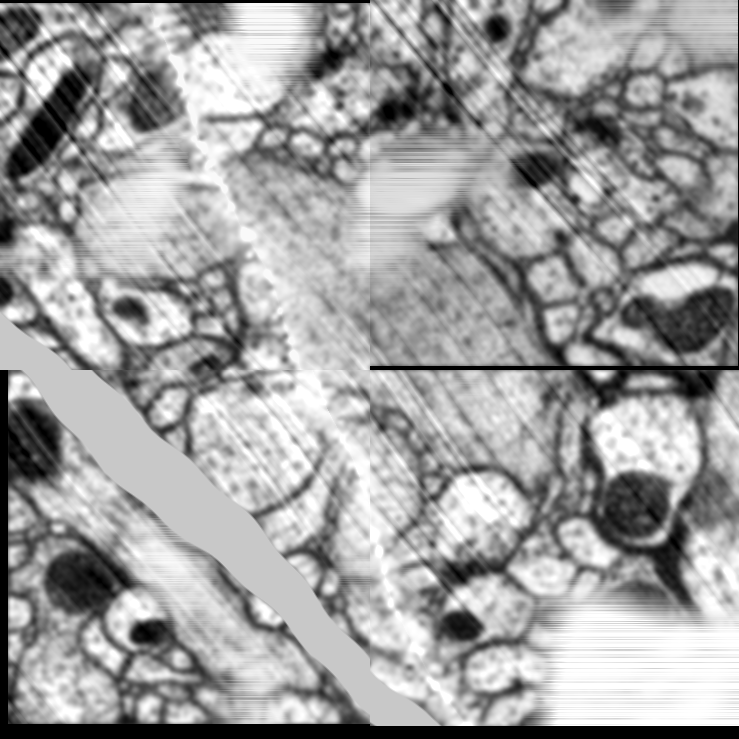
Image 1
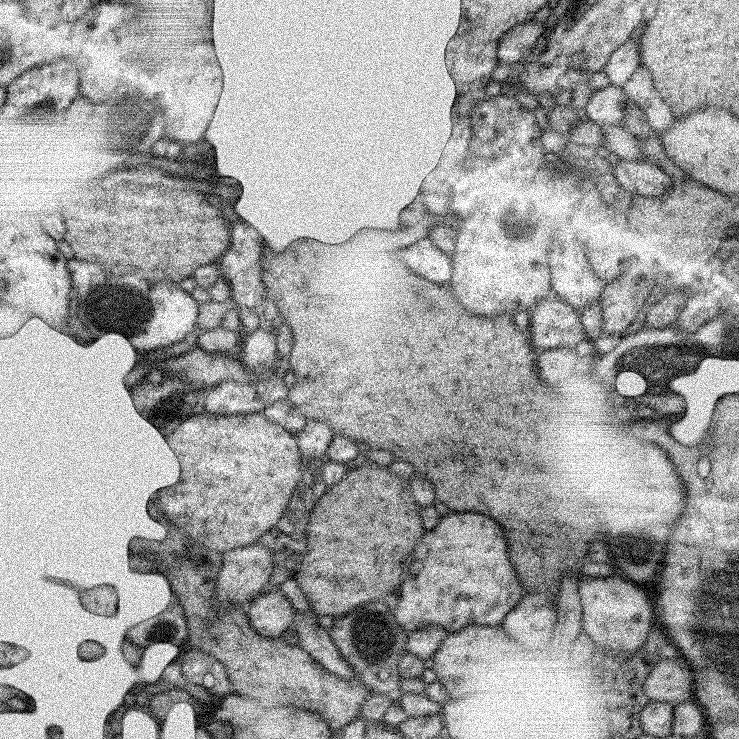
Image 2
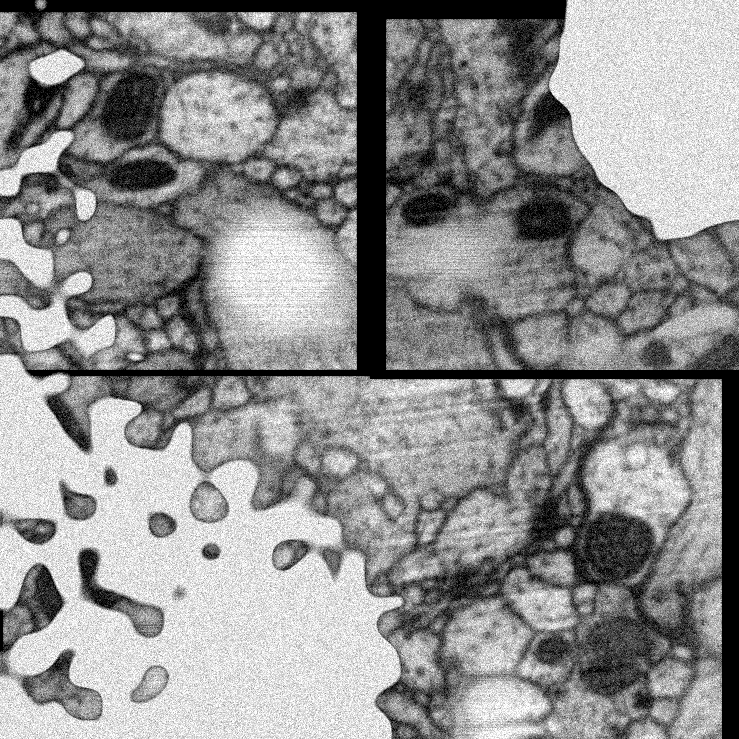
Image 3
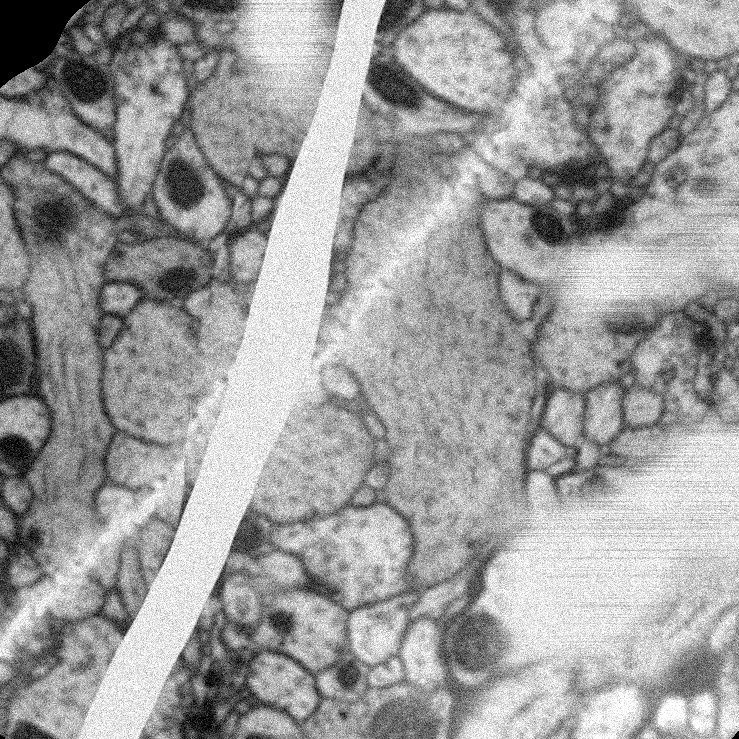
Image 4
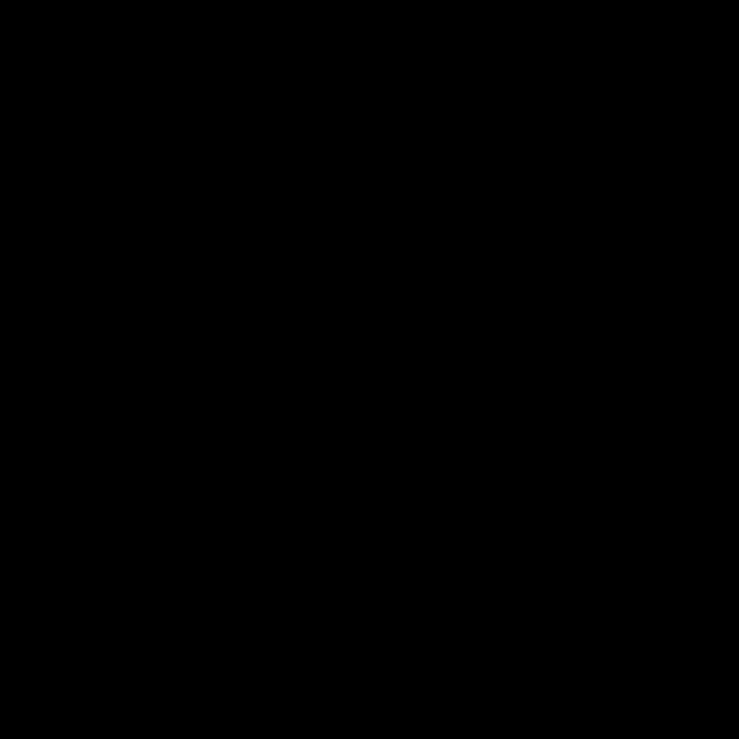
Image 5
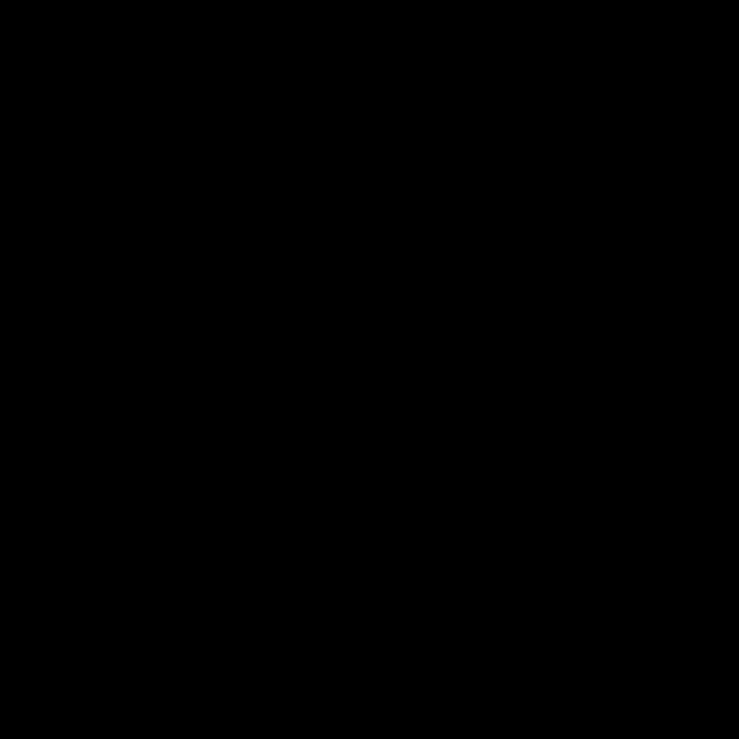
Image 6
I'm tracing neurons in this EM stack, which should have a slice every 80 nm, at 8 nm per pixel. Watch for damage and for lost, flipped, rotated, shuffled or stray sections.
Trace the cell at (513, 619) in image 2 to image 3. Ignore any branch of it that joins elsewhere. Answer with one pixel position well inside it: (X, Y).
(546, 607)

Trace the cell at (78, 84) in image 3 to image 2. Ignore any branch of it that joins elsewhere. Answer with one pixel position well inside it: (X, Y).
(100, 80)

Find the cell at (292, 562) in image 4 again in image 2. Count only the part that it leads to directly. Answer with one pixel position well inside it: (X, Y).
(423, 642)

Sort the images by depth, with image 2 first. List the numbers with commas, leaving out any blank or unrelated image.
2, 4, 1, 3

